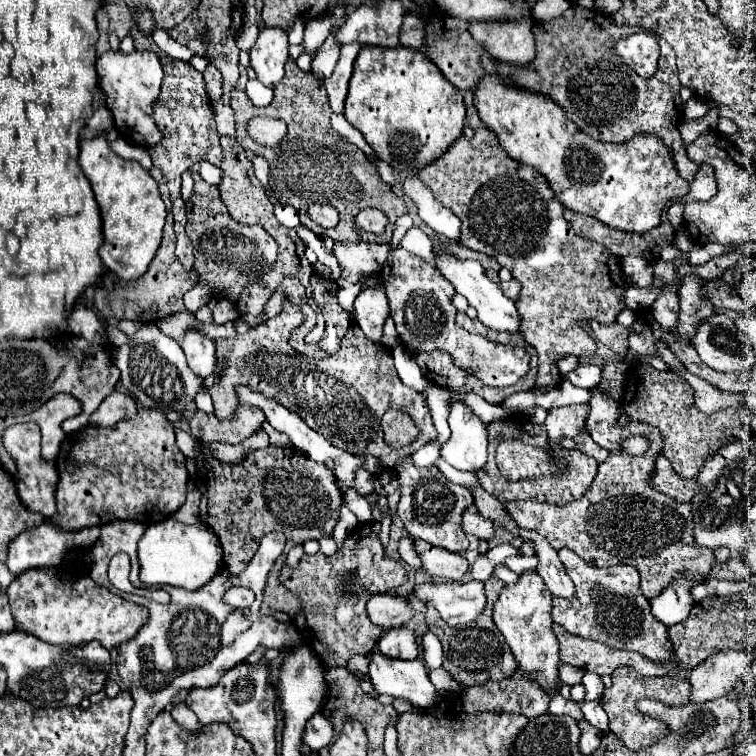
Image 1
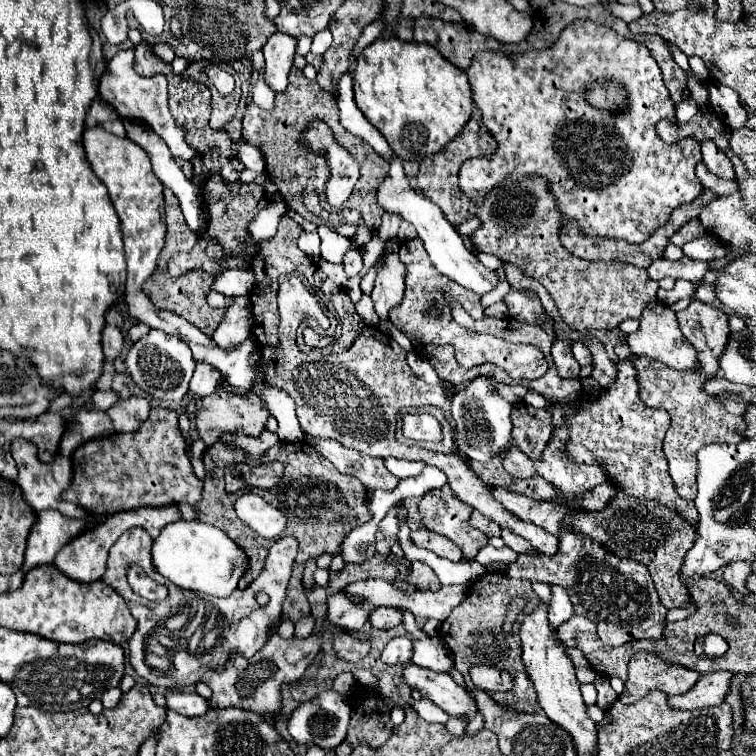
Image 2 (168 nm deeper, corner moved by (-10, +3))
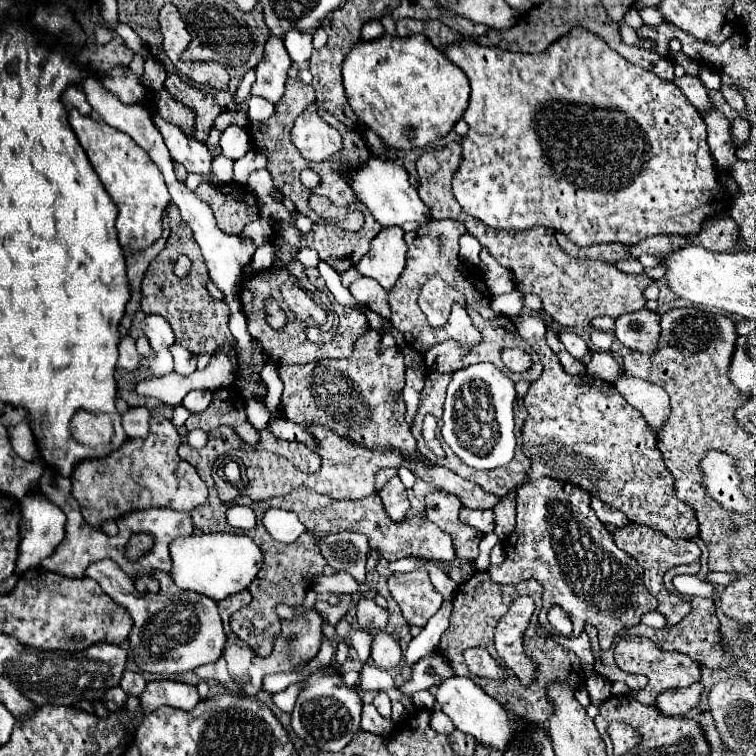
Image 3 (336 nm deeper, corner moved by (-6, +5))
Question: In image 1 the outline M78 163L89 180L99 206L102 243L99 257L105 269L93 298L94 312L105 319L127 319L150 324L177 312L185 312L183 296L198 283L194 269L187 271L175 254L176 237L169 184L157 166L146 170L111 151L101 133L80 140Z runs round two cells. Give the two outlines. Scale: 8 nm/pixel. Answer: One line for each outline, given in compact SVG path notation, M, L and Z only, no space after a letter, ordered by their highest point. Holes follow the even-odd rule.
M101 133L80 140L79 148L79 166L89 180L99 206L103 235L98 251L100 260L106 269L112 270L122 280L135 280L145 274L163 237L167 209L158 182L151 176L150 170L136 160L114 154Z
M157 166L150 169L151 176L158 182L159 192L163 203L167 209L166 223L160 247L155 254L155 258L147 267L145 274L135 280L122 280L112 270L104 269L99 277L93 298L94 312L103 314L105 319L115 318L115 320L127 319L142 324L150 324L159 319L166 318L177 312L185 312L183 296L195 287L198 283L198 275L194 269L187 271L175 254L176 237L174 232L174 217L172 213L172 203L170 199L169 184Z

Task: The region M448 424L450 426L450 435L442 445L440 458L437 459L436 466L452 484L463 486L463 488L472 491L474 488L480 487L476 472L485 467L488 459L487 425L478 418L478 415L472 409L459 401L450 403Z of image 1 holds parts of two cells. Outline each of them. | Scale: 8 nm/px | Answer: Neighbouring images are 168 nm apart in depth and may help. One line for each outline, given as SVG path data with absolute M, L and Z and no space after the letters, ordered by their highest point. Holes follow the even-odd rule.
M459 401L450 403L450 435L440 450L440 457L456 470L478 472L487 462L487 425Z
M441 457L437 459L436 466L439 468L441 474L443 474L447 480L450 480L452 484L463 486L463 488L468 488L469 491L480 487L478 476L474 472L456 470L453 466L448 465L447 462L444 462Z

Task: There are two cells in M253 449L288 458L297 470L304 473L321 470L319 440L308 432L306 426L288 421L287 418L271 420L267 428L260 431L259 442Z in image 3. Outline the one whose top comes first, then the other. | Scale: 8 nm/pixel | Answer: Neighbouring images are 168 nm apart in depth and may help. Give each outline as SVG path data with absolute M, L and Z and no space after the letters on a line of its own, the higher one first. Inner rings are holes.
M287 418L274 419L269 422L266 430L272 436L286 441L296 441L305 444L313 453L320 454L319 440L308 432L306 426L288 421Z
M266 429L260 431L259 442L253 449L273 452L288 458L291 463L295 464L297 470L304 473L319 472L321 470L322 459L316 453L313 453L305 444L296 441L286 441L274 437Z

